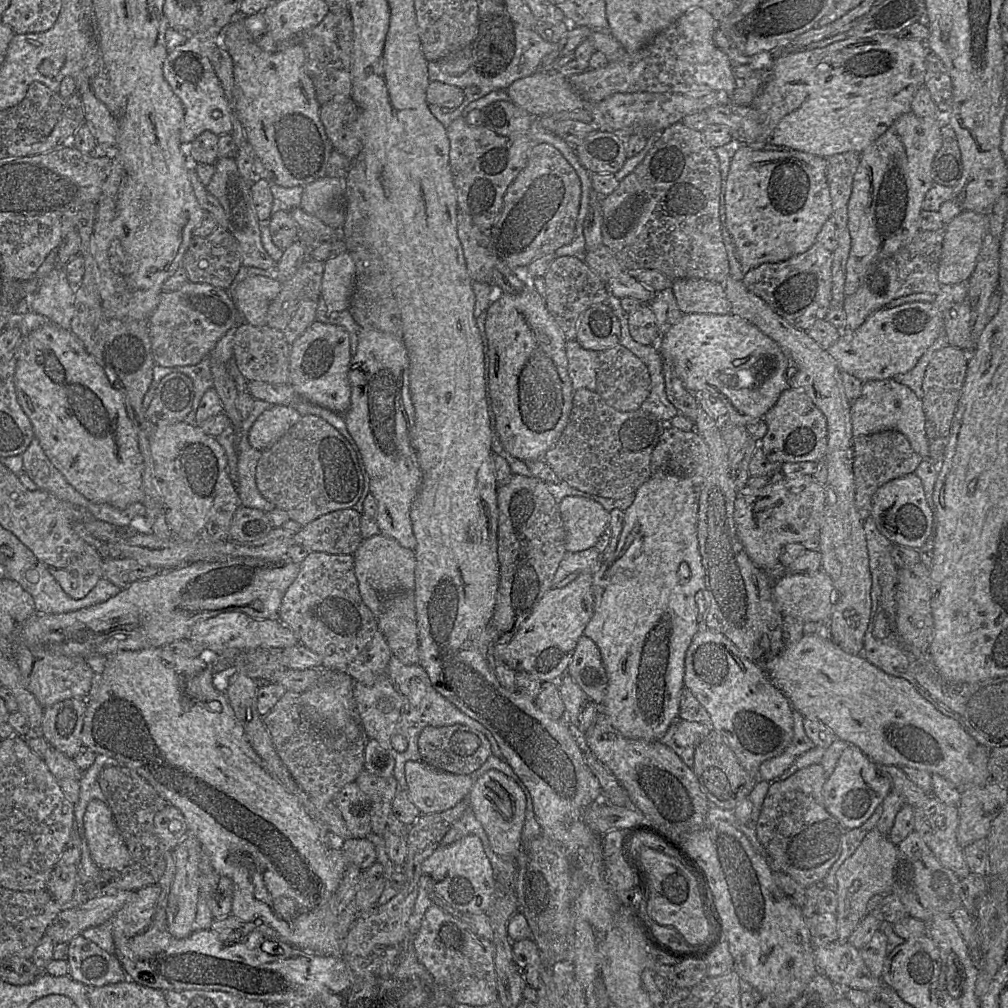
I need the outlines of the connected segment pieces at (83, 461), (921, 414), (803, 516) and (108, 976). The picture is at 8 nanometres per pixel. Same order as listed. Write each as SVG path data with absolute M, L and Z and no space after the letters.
M48 322L46 325L21 338L15 349L14 358L16 361L14 383L18 402L32 424L34 437L38 439L46 456L55 468L61 472L67 482L93 503L107 503L124 509L130 504L141 502L144 462L138 446L138 435L127 416L124 396L120 391L111 386L103 368L86 351L82 342L70 330L62 329Z
M894 378L870 380L863 383L860 396L851 403L851 422L854 437L894 429L908 438L916 453L923 458L929 458L927 419L923 400L912 389Z
M812 475L783 478L781 481L758 489L745 488L738 493L734 505L734 517L738 537L749 558L761 569L767 571L772 579L786 574L786 568L780 565L782 548L790 543L801 543L805 549L817 550L822 518L825 511L825 487Z
M77 935L67 944L68 976L84 986L101 987L127 979L118 958Z

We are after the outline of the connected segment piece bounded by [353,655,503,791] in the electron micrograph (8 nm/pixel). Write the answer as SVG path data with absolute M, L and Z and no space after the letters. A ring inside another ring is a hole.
M392 655L385 671L372 686L355 682L353 698L360 715L363 732L367 738L376 740L393 757L395 762L393 777L396 779L398 788L401 790L407 790L404 772L406 762L421 762L418 738L421 731L428 726L443 727L460 724L475 729L489 741L493 756L503 759L501 750L491 732L482 724L461 712L456 706L439 694L433 688L429 676L420 665L405 665ZM383 697L389 698L390 702L394 703L394 708L389 713L383 713L378 709L378 702ZM394 735L401 735L406 740L407 747L403 752L393 749L391 738Z

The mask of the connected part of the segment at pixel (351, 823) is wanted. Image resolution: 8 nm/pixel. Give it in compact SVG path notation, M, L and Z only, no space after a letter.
M355 782L344 786L333 798L352 838L367 838L371 833L370 803Z

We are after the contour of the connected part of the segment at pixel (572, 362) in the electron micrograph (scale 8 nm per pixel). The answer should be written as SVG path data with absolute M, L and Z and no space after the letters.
M576 340L566 341L565 350L574 391L580 388L595 391L598 352L584 349Z

